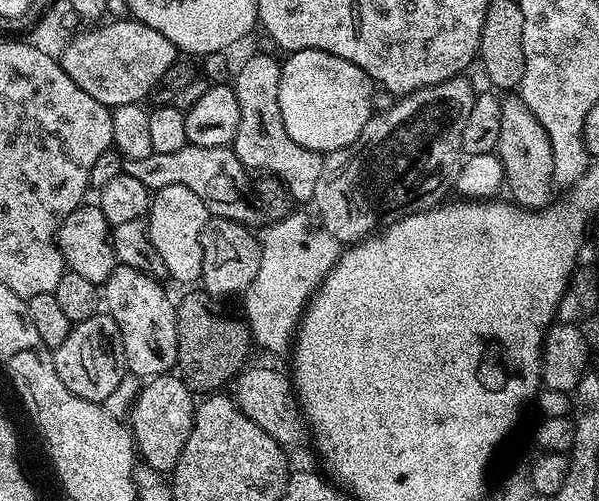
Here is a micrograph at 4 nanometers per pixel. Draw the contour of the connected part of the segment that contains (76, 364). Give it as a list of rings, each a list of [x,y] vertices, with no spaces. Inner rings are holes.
[[[97,313],[91,315],[86,321],[73,324],[70,333],[62,341],[62,345],[53,350],[52,359],[54,361],[55,373],[61,378],[62,385],[70,393],[74,393],[75,396],[82,397],[83,400],[94,401],[95,403],[104,403],[126,376],[127,363],[125,361],[121,331],[118,329],[117,322],[107,313]]]

